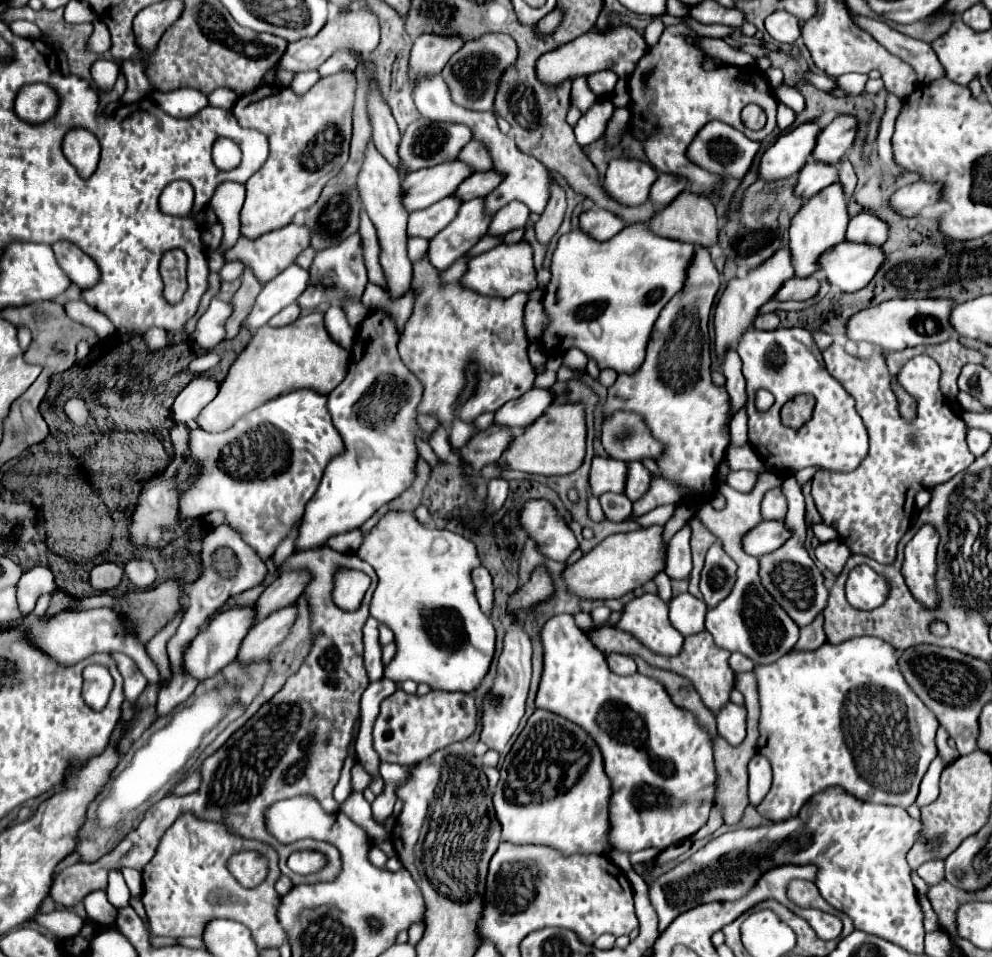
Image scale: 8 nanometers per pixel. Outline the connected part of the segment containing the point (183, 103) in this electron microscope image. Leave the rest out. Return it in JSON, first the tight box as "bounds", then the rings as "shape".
{"bounds":[153,89,209,119],"shape":[[[177,89],[169,93],[155,91],[153,99],[167,115],[175,119],[191,119],[191,115],[197,115],[197,111],[209,105],[207,95],[203,95],[197,89]]]}

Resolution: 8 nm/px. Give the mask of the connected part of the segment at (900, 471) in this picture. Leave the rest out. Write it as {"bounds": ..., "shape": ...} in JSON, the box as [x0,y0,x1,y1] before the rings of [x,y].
{"bounds":[811,343,975,563],"shape":[[[833,343],[823,351],[823,359],[827,371],[855,399],[857,413],[869,433],[869,451],[861,467],[851,473],[815,473],[811,491],[815,507],[823,523],[837,531],[851,553],[867,555],[879,563],[893,563],[897,543],[911,523],[915,495],[921,489],[933,489],[949,481],[975,461],[967,447],[969,427],[941,395],[939,365],[929,355],[913,357],[897,373],[897,383],[917,401],[917,415],[913,421],[903,419],[899,413],[897,395],[891,387],[891,373],[881,353],[857,359],[845,353],[839,343]]]}

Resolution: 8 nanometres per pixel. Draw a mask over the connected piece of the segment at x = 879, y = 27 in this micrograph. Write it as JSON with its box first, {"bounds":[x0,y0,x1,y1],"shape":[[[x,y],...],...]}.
{"bounds":[853,15,943,85],"shape":[[[853,15],[853,19],[861,29],[869,31],[887,51],[891,51],[899,59],[907,61],[917,71],[919,83],[927,85],[927,83],[943,77],[943,67],[929,43],[903,35],[881,21],[873,21],[873,19],[867,19],[861,15]]]}

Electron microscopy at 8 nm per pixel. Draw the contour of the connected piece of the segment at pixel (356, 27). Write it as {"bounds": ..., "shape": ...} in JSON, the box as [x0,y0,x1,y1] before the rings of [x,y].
{"bounds":[265,9,379,83],"shape":[[[349,9],[349,11],[339,11],[333,19],[329,19],[325,23],[325,27],[315,35],[315,37],[305,37],[305,39],[299,39],[295,43],[289,43],[283,59],[279,61],[279,67],[269,71],[265,75],[265,83],[273,83],[275,79],[275,73],[279,69],[287,69],[287,71],[293,71],[293,73],[299,73],[299,71],[311,71],[311,69],[317,69],[321,63],[325,63],[333,53],[337,51],[359,51],[363,55],[369,55],[377,45],[379,45],[379,23],[377,23],[377,15],[373,15],[373,11],[369,9]]]}

